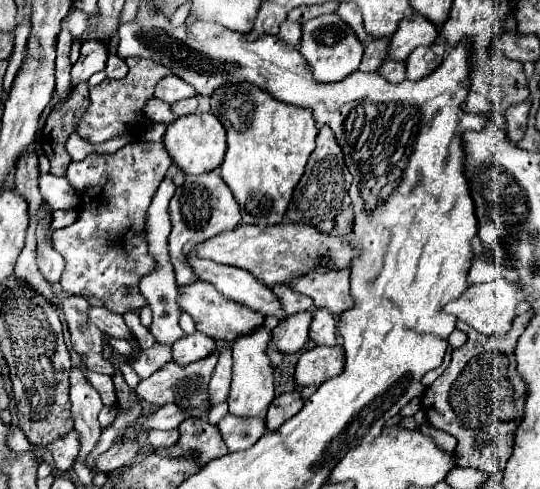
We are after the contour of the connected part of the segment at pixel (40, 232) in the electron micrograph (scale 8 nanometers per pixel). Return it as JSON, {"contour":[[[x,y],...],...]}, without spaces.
{"contour":[[[43,203],[41,209],[39,209],[39,219],[41,221],[39,221],[39,227],[37,227],[37,265],[39,265],[41,273],[43,273],[43,277],[49,283],[55,285],[55,283],[61,281],[65,261],[63,261],[63,257],[55,249],[51,249],[45,243],[45,237],[47,237],[45,229],[47,229],[47,221],[49,221],[47,213],[45,213],[45,207],[47,207],[47,203]]]}

